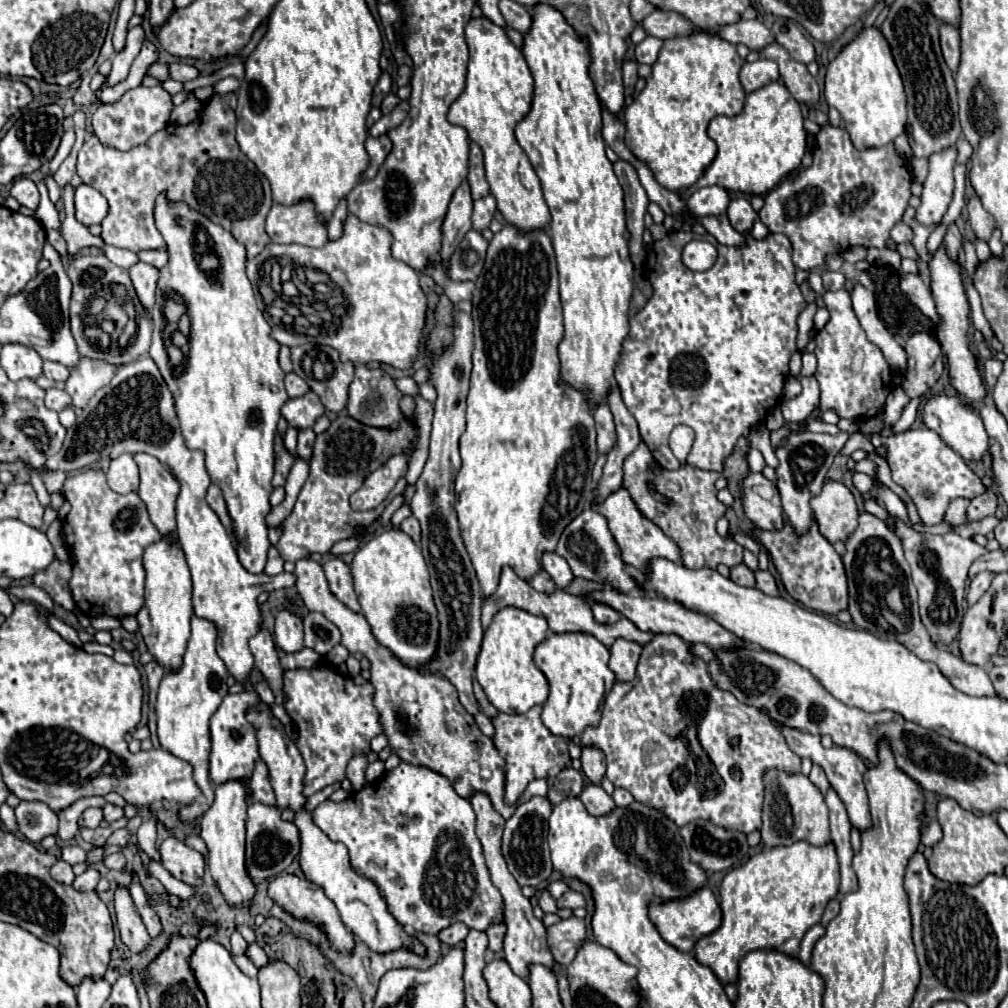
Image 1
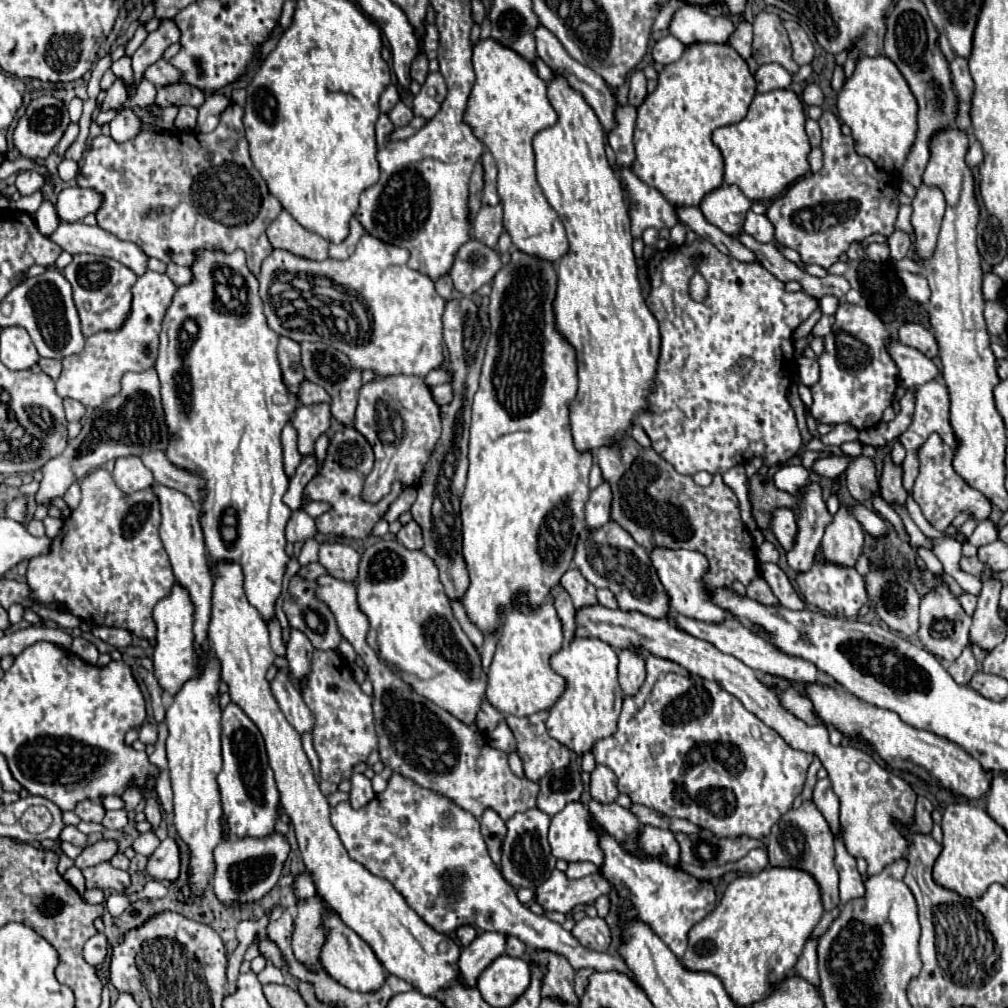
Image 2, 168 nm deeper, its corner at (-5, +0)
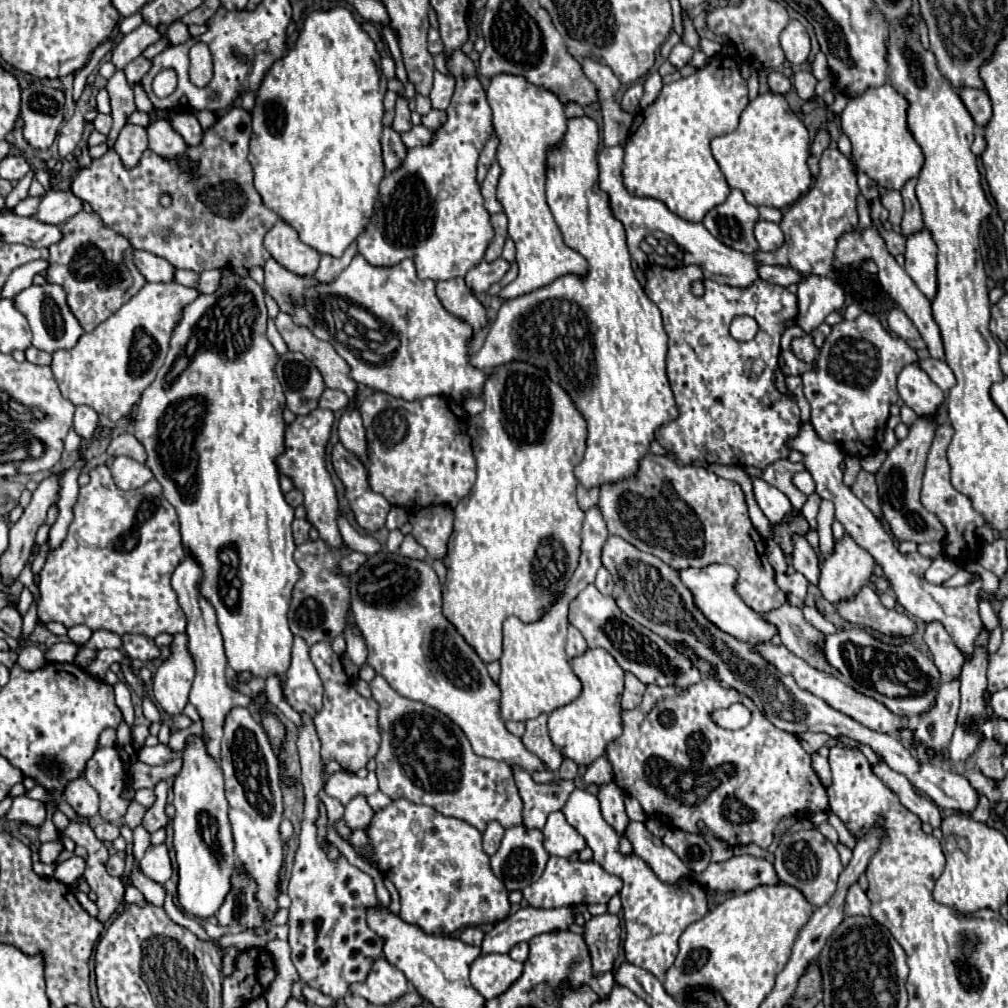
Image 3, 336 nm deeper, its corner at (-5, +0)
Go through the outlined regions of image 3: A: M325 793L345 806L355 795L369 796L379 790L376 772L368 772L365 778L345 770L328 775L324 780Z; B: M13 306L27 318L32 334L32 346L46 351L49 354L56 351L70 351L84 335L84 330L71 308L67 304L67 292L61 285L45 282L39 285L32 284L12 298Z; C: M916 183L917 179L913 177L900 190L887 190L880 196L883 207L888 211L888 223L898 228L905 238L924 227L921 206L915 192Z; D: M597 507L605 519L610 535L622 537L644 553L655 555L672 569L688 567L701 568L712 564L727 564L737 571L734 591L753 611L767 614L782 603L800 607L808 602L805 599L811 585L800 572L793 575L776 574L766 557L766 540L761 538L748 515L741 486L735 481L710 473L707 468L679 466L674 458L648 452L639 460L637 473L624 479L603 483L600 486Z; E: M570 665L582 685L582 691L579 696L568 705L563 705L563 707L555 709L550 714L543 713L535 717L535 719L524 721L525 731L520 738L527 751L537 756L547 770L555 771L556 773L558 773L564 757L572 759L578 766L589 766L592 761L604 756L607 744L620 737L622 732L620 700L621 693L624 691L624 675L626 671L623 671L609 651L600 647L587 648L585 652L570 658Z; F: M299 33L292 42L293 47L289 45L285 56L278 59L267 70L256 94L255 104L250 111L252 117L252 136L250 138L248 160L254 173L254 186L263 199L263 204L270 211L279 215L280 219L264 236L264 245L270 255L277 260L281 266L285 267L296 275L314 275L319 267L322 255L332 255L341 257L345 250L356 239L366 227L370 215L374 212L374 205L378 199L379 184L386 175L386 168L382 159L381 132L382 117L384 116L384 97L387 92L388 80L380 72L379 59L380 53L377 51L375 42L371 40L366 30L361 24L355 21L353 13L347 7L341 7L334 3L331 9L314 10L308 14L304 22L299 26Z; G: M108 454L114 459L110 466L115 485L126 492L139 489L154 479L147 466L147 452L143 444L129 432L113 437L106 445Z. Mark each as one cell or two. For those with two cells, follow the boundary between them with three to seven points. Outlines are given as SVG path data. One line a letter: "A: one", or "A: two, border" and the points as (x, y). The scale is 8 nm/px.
A: one
B: one
C: two, border (900, 190), (903, 214), (899, 228)
D: two, border (776, 574), (775, 582), (785, 594), (787, 601)
E: two, border (548, 714), (548, 737), (564, 756)
F: two, border (280, 219), (282, 218), (287, 222), (303, 242), (312, 246), (321, 255)
G: two, border (113, 458), (126, 455), (145, 464)

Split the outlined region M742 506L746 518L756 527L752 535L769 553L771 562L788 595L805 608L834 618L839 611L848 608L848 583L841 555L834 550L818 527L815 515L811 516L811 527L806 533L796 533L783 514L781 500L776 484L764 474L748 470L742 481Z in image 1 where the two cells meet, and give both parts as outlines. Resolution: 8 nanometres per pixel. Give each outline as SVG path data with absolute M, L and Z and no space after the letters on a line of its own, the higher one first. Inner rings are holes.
M748 470L742 481L742 506L757 529L780 530L783 509L776 484L764 474Z
M784 515L780 530L768 531L756 528L751 536L756 538L762 549L769 553L785 591L793 600L805 608L832 618L839 611L848 608L848 583L841 555L836 553L833 543L820 533L815 515L811 516L811 527L803 535L796 533L789 523L788 516Z

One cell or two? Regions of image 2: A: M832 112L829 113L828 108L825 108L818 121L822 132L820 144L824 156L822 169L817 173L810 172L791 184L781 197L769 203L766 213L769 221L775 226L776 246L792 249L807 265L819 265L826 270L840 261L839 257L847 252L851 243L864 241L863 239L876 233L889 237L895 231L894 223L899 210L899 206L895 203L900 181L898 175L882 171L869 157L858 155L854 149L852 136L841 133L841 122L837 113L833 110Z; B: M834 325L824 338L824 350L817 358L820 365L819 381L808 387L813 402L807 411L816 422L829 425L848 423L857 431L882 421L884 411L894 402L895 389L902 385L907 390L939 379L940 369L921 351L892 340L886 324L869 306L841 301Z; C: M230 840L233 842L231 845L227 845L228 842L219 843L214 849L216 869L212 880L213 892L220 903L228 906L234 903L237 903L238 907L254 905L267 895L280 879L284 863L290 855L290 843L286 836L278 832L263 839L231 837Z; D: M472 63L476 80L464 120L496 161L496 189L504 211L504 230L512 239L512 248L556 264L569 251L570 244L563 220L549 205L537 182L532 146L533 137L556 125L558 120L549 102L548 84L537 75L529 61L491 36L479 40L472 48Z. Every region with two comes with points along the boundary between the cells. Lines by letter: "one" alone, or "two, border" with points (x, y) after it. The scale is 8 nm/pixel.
A: one
B: two, border (891, 339), (887, 347), (888, 353), (896, 364), (901, 384)
C: one
D: one

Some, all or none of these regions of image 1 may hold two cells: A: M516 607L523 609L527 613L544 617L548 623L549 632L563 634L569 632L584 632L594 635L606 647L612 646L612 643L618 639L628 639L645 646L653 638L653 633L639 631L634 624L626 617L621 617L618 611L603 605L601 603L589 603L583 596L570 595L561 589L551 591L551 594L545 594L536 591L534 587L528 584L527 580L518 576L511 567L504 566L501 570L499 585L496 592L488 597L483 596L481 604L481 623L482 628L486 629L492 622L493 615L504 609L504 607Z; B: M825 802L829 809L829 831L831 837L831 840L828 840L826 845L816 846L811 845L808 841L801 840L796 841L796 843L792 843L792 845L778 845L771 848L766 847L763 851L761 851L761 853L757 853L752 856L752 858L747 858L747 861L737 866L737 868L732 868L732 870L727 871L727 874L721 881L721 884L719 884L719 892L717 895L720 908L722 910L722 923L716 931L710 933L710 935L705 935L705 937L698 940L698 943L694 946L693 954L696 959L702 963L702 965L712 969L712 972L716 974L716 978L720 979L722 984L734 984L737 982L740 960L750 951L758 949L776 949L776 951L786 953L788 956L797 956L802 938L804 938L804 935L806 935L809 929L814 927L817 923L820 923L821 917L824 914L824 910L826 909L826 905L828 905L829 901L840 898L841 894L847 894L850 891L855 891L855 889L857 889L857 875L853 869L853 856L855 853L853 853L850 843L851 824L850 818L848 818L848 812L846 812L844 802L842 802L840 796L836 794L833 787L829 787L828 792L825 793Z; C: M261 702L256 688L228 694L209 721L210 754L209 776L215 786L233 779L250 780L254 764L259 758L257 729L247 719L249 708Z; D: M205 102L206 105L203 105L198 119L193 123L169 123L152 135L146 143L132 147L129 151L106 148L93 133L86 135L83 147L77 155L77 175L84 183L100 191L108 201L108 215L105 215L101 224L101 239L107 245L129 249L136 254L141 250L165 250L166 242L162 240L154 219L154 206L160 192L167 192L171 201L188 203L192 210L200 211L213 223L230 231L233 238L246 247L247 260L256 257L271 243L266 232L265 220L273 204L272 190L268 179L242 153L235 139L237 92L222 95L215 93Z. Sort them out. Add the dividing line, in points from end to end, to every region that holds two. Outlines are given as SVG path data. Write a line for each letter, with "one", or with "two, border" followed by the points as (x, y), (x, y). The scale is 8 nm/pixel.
A: two, border (591, 603), (591, 613), (597, 622), (611, 624), (621, 618)
B: two, border (831, 840), (839, 863), (838, 889), (840, 894)
C: one
D: one

